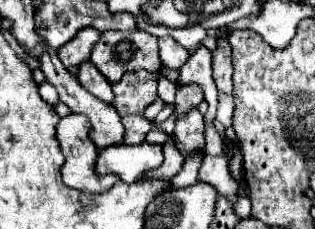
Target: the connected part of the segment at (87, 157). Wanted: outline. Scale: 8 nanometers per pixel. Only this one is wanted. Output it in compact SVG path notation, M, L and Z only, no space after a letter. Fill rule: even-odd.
M69 114L65 118L59 120L57 124L57 142L61 146L61 152L65 156L65 162L61 166L61 176L63 182L71 188L77 188L81 192L99 192L99 190L109 190L109 186L113 186L117 180L113 176L105 176L105 178L97 178L95 174L95 156L97 156L97 146L93 146L91 138L89 138L89 120L81 114Z

